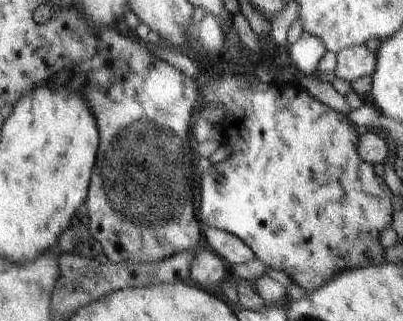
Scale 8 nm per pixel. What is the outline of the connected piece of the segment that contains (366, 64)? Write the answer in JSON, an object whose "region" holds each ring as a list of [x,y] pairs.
{"region":[[[355,45],[344,48],[336,54],[337,77],[348,83],[363,77],[371,77],[375,72],[376,54],[371,52],[366,45]]]}

